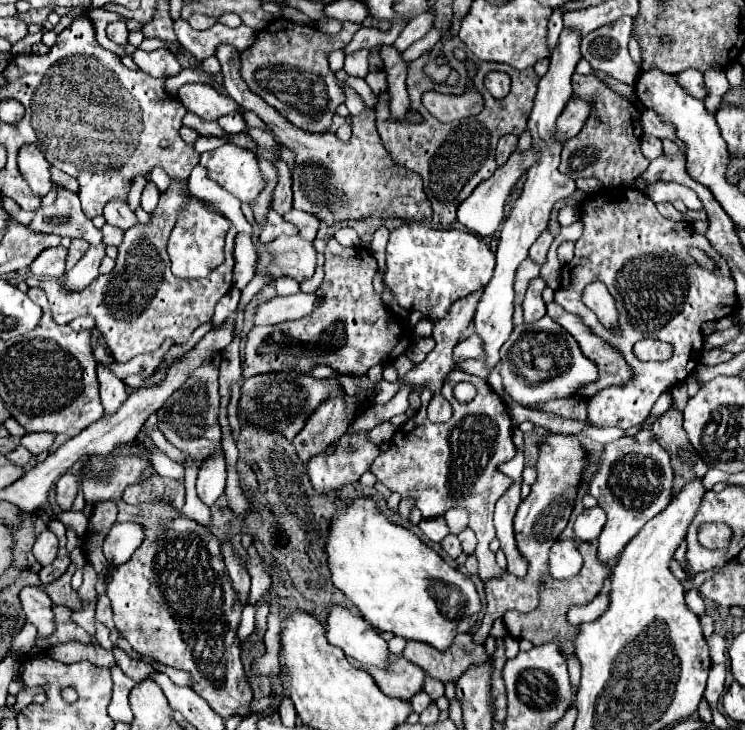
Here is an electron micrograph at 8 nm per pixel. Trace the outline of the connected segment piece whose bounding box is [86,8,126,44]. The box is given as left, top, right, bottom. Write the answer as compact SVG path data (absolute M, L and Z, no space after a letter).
M102 8L88 10L86 16L88 16L88 20L90 20L92 26L94 26L94 32L96 32L96 40L98 40L98 44L100 44L104 38L108 38L108 36L106 36L106 28L104 28L106 24L110 24L110 22L114 22L114 20L126 20L126 18L118 16L118 14L108 12L108 10L102 10Z

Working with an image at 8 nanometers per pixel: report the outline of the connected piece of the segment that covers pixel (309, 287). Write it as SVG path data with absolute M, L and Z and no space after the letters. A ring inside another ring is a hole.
M318 266L316 274L312 278L300 282L300 292L314 292L322 284L322 276L324 276L324 270L322 270L322 266Z

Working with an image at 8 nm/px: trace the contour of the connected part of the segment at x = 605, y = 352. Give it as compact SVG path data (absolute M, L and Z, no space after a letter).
M554 302L548 304L548 316L554 322L558 322L564 330L568 330L578 340L582 352L586 352L586 356L590 356L590 360L598 364L598 370L600 370L598 382L588 384L578 394L582 394L584 398L590 398L598 390L604 390L608 386L628 384L628 380L632 378L632 368L628 366L628 362L622 358L622 354L614 346L610 346L600 336L596 336L588 326L584 326L576 314L566 312L562 306Z

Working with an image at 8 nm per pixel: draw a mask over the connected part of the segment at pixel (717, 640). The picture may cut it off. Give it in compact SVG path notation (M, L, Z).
M712 634L706 642L708 642L708 646L710 646L712 662L714 662L714 664L724 664L724 660L726 660L726 640L724 640L724 636Z

